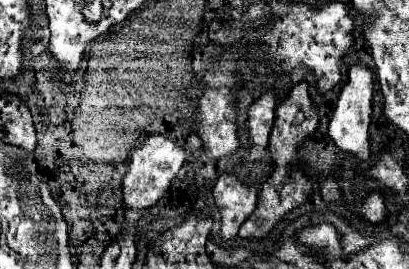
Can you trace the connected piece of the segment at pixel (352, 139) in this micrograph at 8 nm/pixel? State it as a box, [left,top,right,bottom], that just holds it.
[328,67,374,163]

